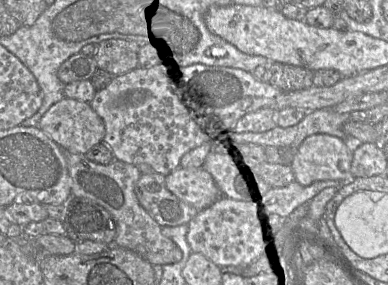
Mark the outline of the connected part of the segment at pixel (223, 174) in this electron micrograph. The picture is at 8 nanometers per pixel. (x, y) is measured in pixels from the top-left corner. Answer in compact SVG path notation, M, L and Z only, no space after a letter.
M209 154L202 169L211 175L220 196L235 202L254 202L272 188L256 166L240 165L228 156Z

